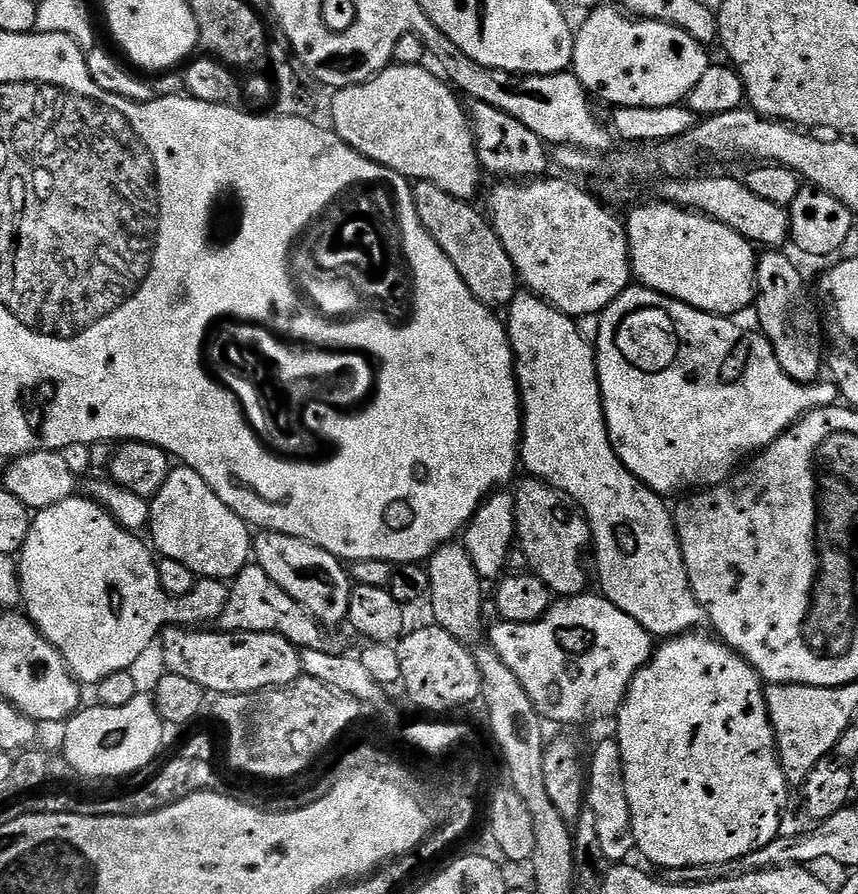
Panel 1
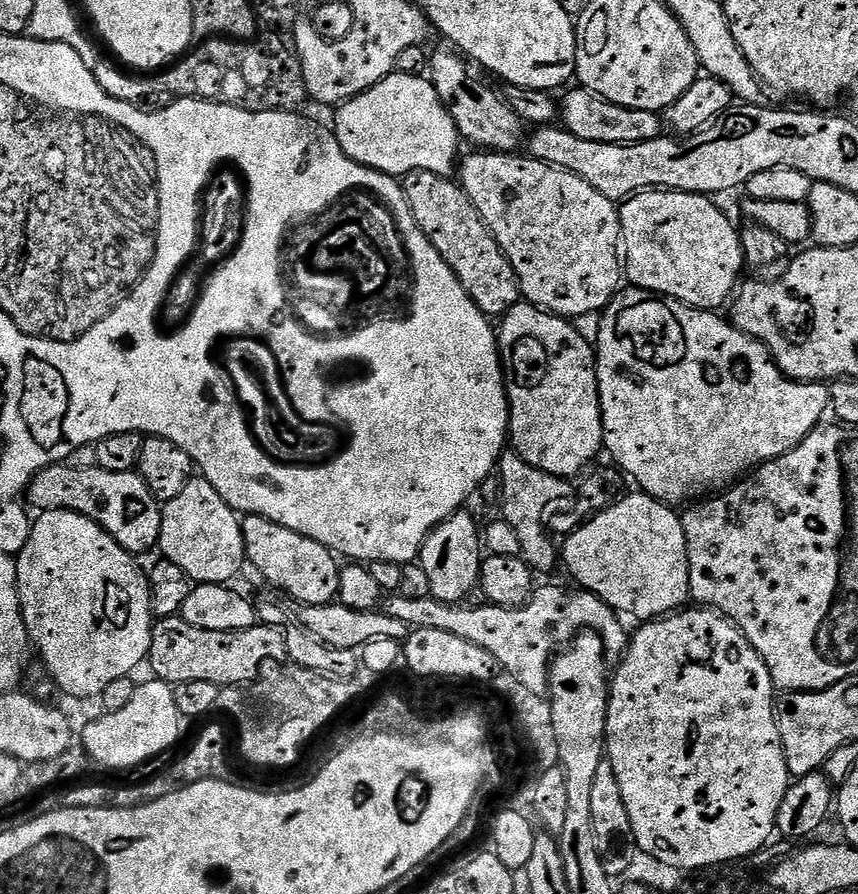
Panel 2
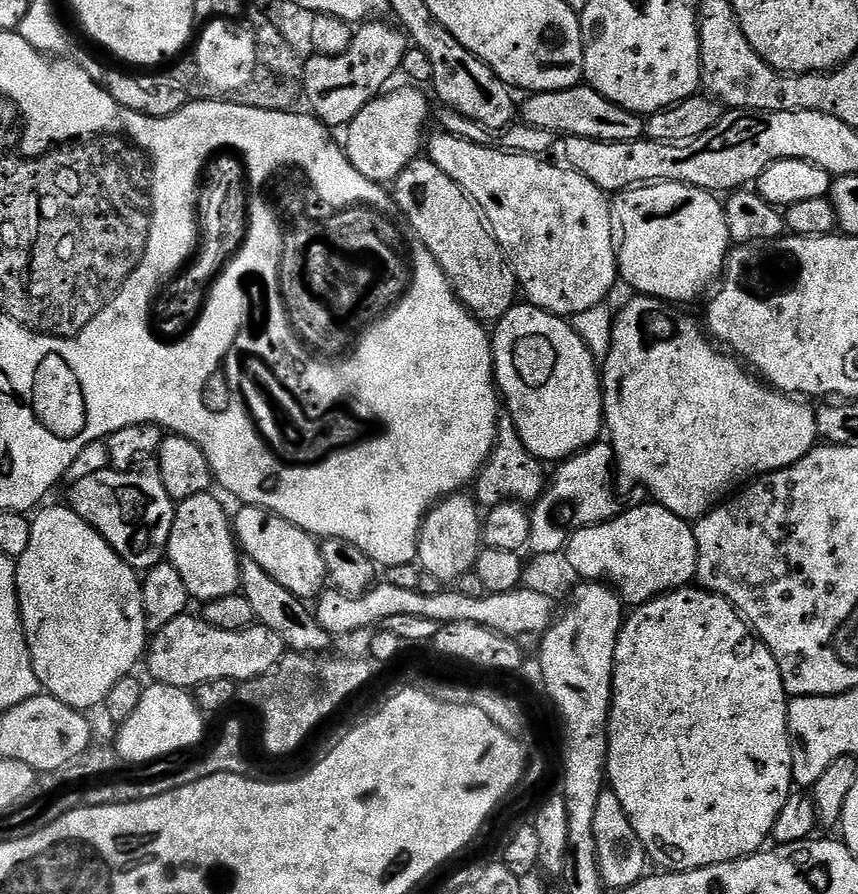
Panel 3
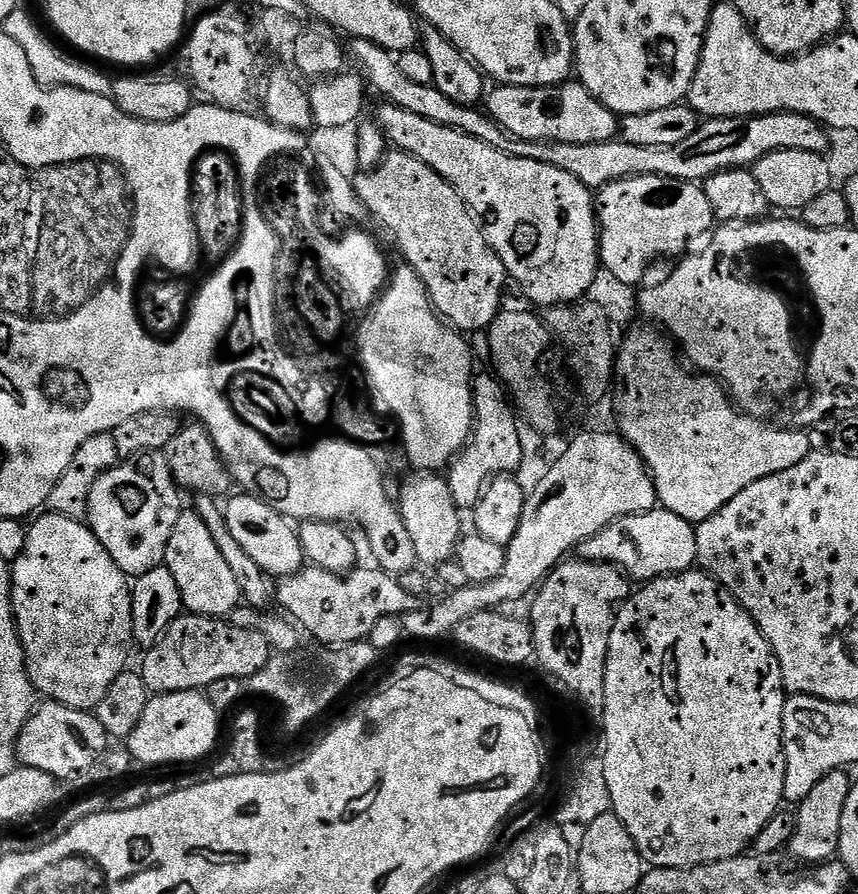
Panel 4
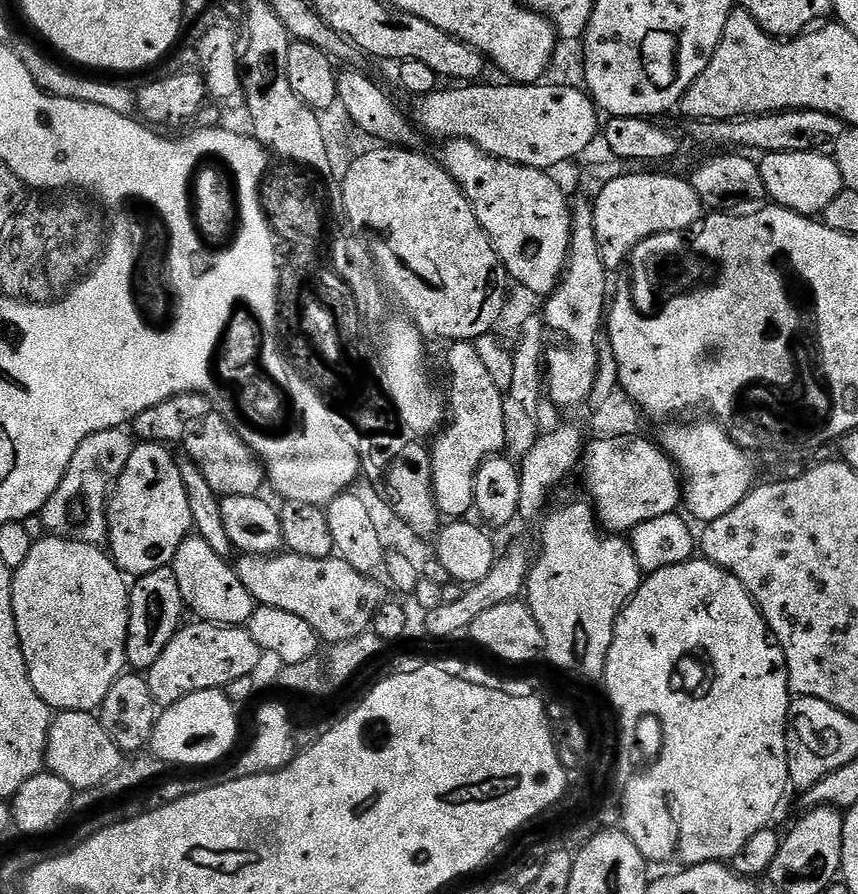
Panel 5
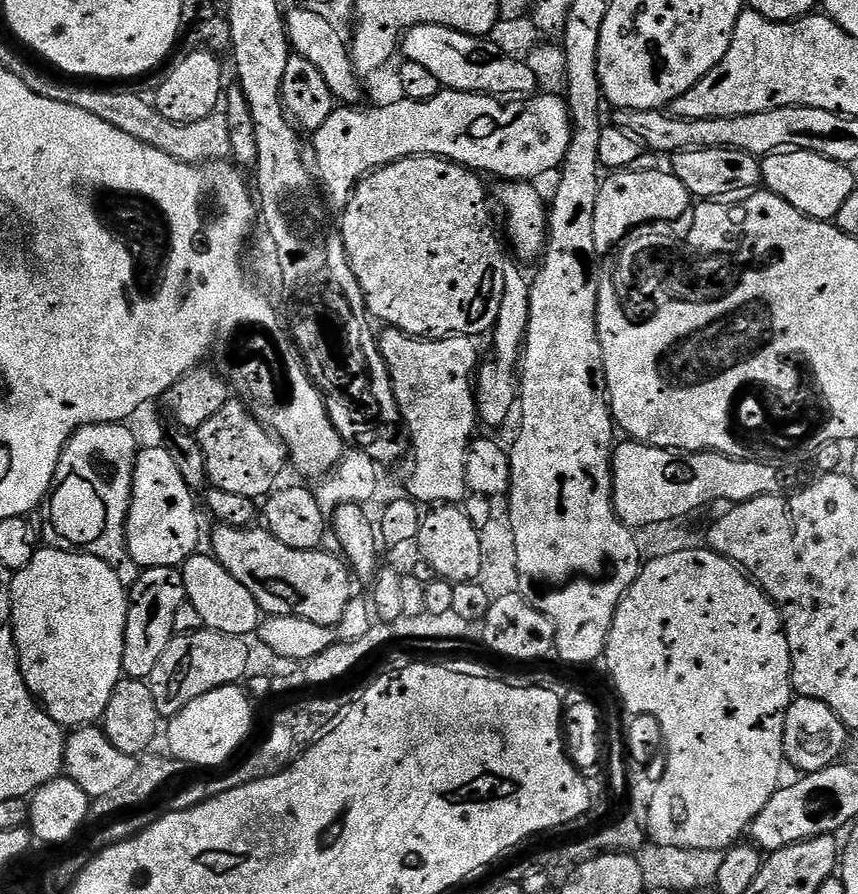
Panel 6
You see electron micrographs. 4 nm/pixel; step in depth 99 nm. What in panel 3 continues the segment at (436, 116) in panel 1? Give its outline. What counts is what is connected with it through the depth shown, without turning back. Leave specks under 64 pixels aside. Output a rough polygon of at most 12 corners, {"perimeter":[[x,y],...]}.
{"perimeter":[[416,86],[377,95],[342,147],[387,185],[421,155],[428,100]]}

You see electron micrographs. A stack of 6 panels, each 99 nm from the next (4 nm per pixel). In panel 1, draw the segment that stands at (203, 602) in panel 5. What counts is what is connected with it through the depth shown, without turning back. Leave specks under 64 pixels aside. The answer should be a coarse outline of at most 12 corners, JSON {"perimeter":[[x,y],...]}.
{"perimeter":[[173,467],[150,501],[151,543],[200,578],[254,556],[249,524]]}

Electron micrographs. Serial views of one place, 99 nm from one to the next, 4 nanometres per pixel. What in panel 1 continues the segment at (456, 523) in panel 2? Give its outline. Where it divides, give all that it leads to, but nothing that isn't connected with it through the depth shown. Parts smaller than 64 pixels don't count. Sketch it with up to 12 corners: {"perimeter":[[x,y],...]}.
{"perimeter":[[463,543],[428,557],[432,616],[462,643],[486,636],[480,569]]}

